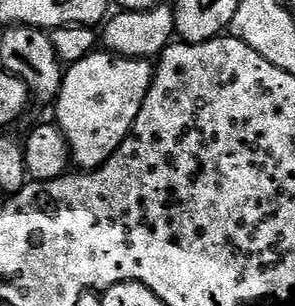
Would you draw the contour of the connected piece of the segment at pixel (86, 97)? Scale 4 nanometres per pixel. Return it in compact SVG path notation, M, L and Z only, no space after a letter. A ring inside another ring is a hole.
M94 52L64 71L61 90L55 99L55 125L69 145L74 167L85 172L97 169L129 137L129 130L153 83L154 69L154 63L144 58L122 58L108 52Z

